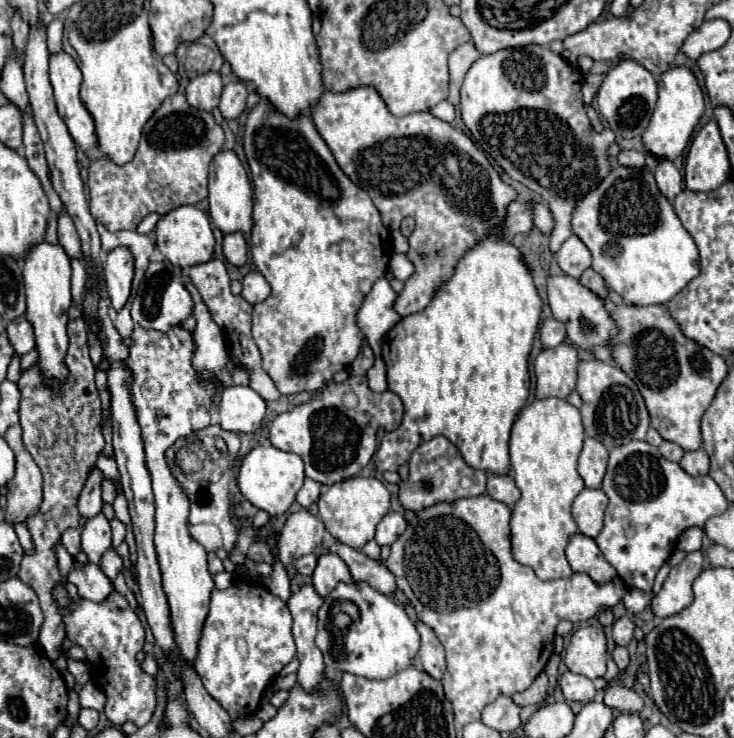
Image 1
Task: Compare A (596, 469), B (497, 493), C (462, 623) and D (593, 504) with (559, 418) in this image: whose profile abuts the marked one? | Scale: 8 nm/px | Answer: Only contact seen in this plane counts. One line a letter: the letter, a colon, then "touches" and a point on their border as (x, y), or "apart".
A: touches (576, 463)
B: touches (518, 488)
C: touches (528, 565)
D: touches (571, 510)

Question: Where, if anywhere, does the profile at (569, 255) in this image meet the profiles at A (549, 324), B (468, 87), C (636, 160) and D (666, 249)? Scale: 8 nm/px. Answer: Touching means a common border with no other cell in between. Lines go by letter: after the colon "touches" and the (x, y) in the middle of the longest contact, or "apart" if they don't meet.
A: apart
B: touches (561, 244)
C: apart
D: touches (586, 246)

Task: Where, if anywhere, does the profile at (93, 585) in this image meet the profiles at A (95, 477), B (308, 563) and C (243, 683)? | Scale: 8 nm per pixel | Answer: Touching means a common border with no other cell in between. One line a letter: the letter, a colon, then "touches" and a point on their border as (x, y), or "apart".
A: apart
B: apart
C: apart

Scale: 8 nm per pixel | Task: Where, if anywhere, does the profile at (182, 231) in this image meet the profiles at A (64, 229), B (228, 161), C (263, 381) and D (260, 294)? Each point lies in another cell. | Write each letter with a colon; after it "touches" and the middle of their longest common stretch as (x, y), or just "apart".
A: apart
B: touches (210, 219)
C: touches (199, 263)
D: apart

